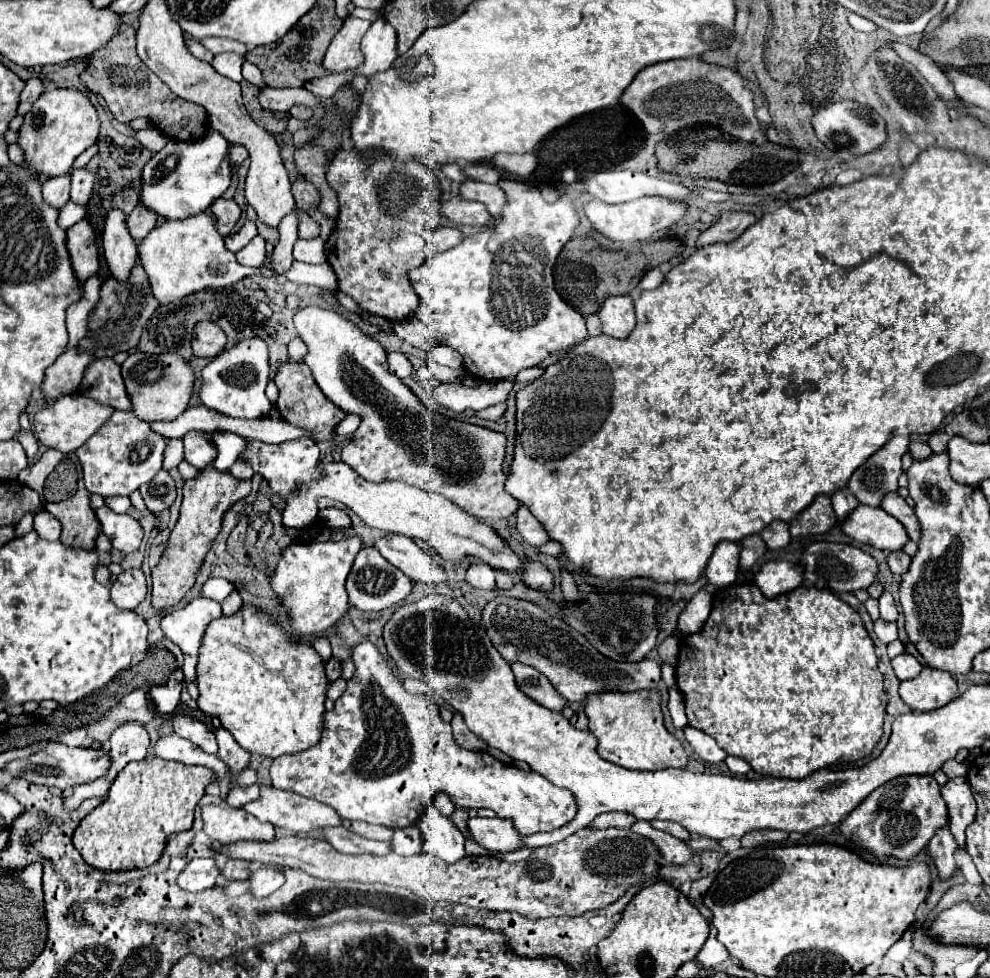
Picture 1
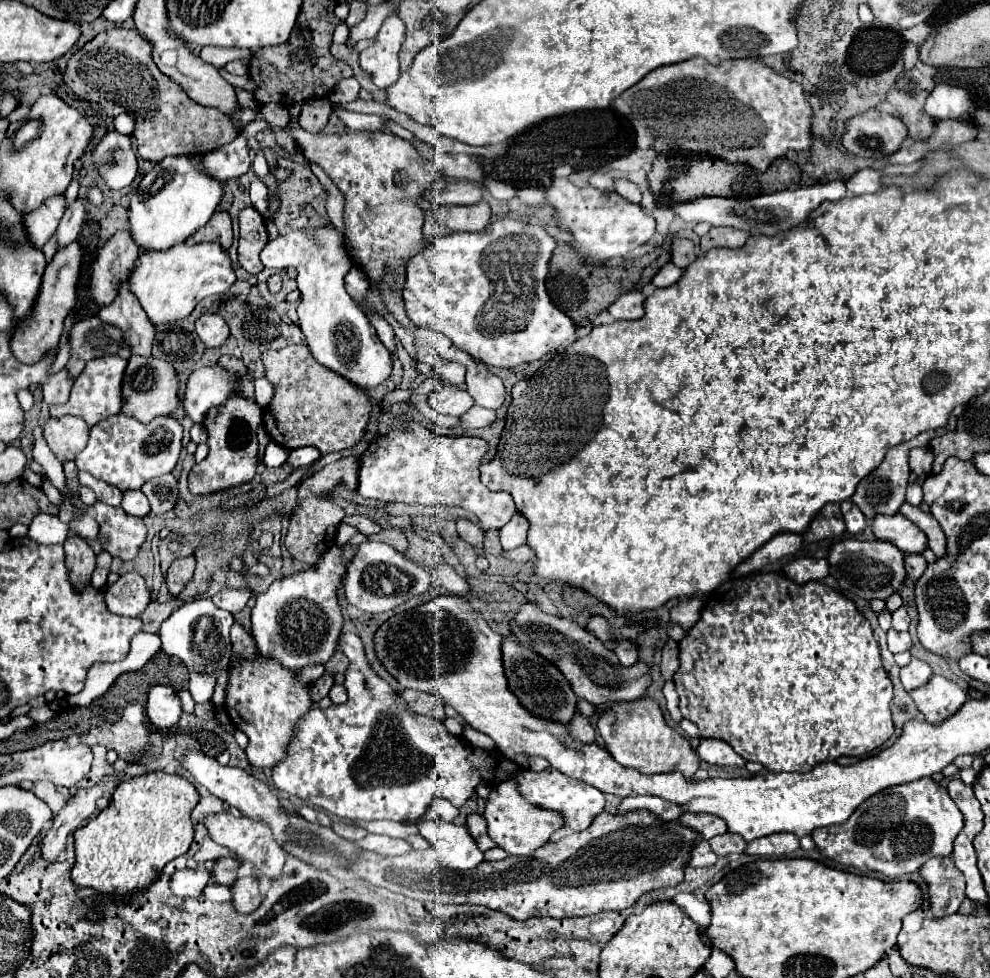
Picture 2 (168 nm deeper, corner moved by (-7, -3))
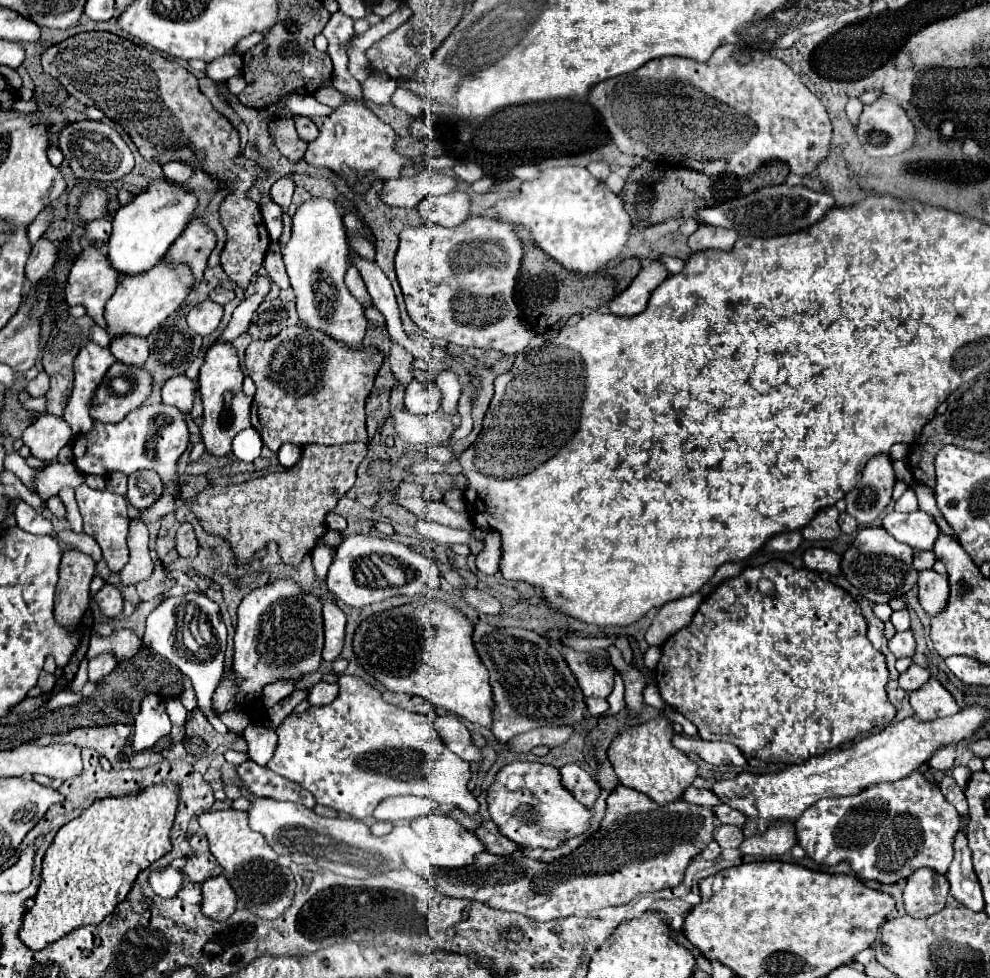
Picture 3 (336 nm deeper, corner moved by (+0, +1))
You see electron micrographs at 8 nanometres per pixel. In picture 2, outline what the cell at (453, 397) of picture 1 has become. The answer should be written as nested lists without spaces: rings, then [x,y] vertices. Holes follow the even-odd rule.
[[[437,388],[429,394],[429,406],[445,416],[463,416],[473,406],[473,398],[465,388]]]

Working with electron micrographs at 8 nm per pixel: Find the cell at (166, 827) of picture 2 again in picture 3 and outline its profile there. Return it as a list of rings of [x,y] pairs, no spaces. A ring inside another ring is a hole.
[[[166,782],[136,792],[134,796],[96,800],[78,818],[70,820],[58,830],[54,842],[50,844],[42,860],[42,872],[40,872],[42,882],[36,896],[32,898],[34,906],[26,908],[22,916],[22,926],[18,930],[20,940],[30,950],[42,950],[80,926],[100,924],[128,896],[138,872],[148,868],[152,862],[156,862],[158,858],[162,858],[172,850],[170,828],[178,806],[178,794],[174,790],[176,784]]]

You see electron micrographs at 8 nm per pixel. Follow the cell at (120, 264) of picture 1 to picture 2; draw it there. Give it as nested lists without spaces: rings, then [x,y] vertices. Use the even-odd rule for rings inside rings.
[[[129,278],[121,284],[117,298],[109,306],[103,306],[97,316],[103,322],[119,326],[119,330],[123,330],[123,336],[127,338],[127,344],[131,346],[133,354],[151,356],[155,330],[139,300],[129,290]]]

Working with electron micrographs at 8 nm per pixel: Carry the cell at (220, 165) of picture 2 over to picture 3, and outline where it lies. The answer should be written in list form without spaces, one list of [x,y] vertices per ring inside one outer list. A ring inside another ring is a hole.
[[[166,162],[162,166],[162,170],[164,170],[164,176],[168,178],[168,182],[172,182],[172,184],[184,184],[194,172],[194,168],[184,162]]]

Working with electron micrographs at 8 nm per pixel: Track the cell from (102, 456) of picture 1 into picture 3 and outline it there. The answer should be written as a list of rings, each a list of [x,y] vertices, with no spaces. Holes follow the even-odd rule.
[[[154,404],[154,406],[142,406],[142,408],[132,410],[132,414],[128,414],[118,424],[94,422],[94,428],[86,436],[80,436],[76,440],[72,450],[74,450],[74,464],[84,474],[100,474],[100,476],[104,476],[104,474],[110,474],[110,472],[138,472],[138,470],[146,470],[146,468],[154,470],[162,478],[164,489],[162,495],[150,507],[141,510],[139,514],[139,519],[144,523],[148,523],[158,522],[164,516],[174,514],[178,510],[175,493],[176,489],[180,487],[180,476],[178,475],[176,462],[182,456],[182,452],[188,448],[188,444],[190,444],[190,432],[188,432],[188,424],[184,420],[184,414],[174,406]]]

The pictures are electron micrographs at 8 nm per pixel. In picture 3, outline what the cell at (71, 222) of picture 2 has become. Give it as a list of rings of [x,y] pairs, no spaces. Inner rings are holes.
[[[40,238],[36,242],[36,246],[30,252],[30,258],[26,262],[26,278],[30,284],[36,284],[40,278],[44,278],[44,274],[48,274],[48,270],[54,268],[54,262],[58,258],[56,246],[52,240]]]

